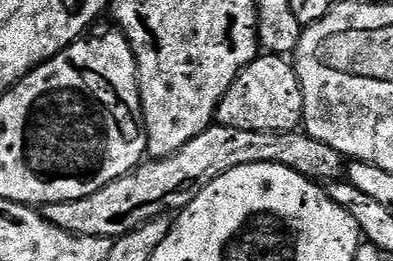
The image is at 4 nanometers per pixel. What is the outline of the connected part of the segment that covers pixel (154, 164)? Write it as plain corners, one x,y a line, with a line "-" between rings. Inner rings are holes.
215,122
172,156
167,156
164,160
148,159
129,174
109,182
109,186
85,198
45,204
41,211
46,220
53,222
53,226
74,236
118,238
158,216
178,213
189,206
189,202
193,202
193,198
197,198
197,194
201,194
201,190
205,190
209,182
221,178
221,174
237,166
250,164
280,164
294,168
297,174
316,182
334,182
345,172
344,156
333,150
333,146
317,142
317,138
308,136
302,130
258,132
237,130
233,126

